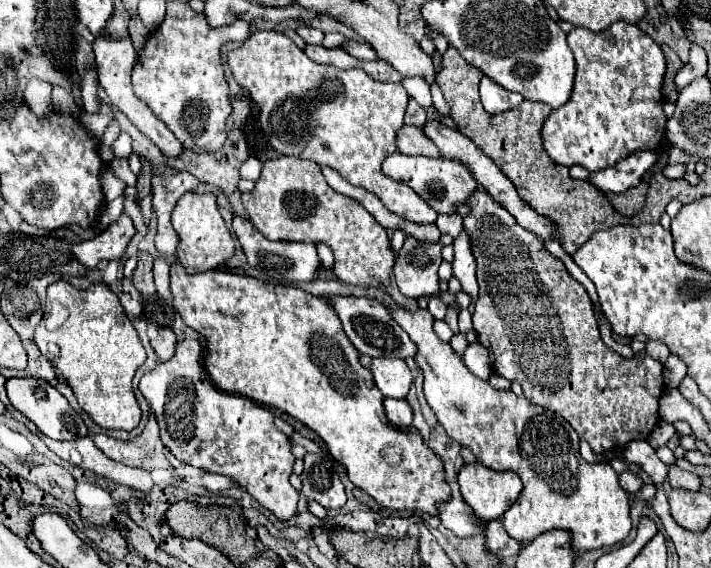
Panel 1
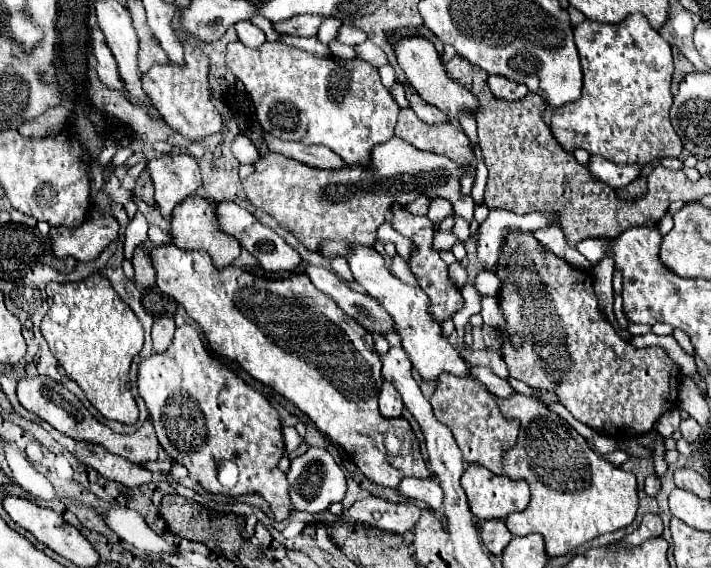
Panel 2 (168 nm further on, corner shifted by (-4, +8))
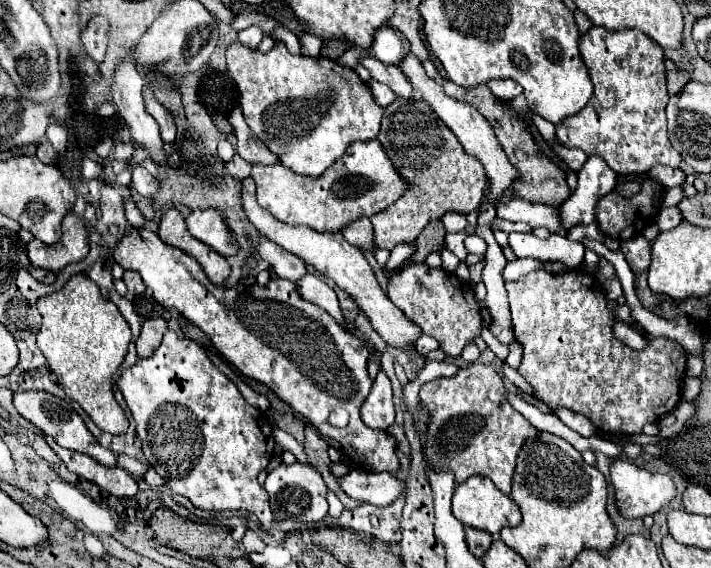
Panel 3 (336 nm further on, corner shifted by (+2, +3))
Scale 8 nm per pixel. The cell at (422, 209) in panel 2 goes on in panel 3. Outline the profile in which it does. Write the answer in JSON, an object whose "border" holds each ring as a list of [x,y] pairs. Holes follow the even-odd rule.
{"border":[[[395,98],[383,112],[377,140],[409,188],[393,206],[371,218],[375,248],[393,250],[401,242],[413,242],[431,220],[439,220],[447,212],[471,214],[477,210],[485,192],[485,170],[473,156],[461,150],[457,136],[429,110],[423,98]]]}

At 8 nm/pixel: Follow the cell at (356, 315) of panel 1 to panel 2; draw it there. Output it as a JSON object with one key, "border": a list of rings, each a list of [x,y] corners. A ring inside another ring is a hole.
{"border":[[[309,265],[305,273],[321,293],[329,293],[339,309],[363,325],[363,329],[367,329],[371,335],[395,333],[395,321],[391,321],[391,315],[381,309],[379,301],[375,301],[371,295],[355,291],[347,281],[325,267]]]}

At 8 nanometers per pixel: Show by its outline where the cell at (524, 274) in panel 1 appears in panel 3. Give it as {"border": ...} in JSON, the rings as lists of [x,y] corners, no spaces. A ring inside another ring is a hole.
{"border":[[[543,270],[527,274],[517,281],[506,282],[505,288],[511,306],[515,340],[523,346],[523,364],[519,372],[535,388],[539,400],[549,406],[565,406],[573,412],[591,418],[595,428],[613,436],[639,434],[645,424],[657,422],[663,414],[673,412],[673,404],[681,402],[681,380],[685,376],[687,352],[685,348],[663,336],[645,334],[647,348],[631,350],[613,336],[617,310],[607,308],[601,282],[581,270],[569,270],[563,276],[553,276]]]}

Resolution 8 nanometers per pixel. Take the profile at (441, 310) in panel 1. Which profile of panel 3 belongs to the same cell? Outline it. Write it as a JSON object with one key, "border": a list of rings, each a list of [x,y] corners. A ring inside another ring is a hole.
{"border":[[[425,334],[417,338],[417,344],[415,344],[415,352],[417,352],[417,354],[427,356],[431,350],[437,350],[437,348],[439,348],[439,344],[437,344],[437,340],[435,340],[435,338],[425,336]]]}

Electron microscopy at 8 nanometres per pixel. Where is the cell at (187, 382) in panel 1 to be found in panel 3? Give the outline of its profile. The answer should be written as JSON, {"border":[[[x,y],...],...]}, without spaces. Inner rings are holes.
{"border":[[[167,330],[161,346],[153,356],[137,360],[131,368],[123,370],[117,380],[127,408],[137,424],[137,436],[143,444],[143,454],[149,466],[165,480],[173,494],[189,498],[201,510],[247,510],[253,512],[265,530],[275,524],[273,510],[269,508],[269,494],[257,484],[257,474],[269,464],[275,448],[271,424],[265,414],[245,402],[237,386],[211,364],[205,350],[189,338],[177,336]]]}

